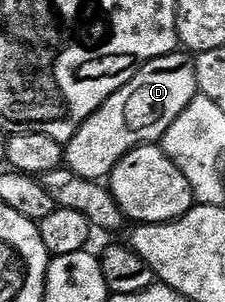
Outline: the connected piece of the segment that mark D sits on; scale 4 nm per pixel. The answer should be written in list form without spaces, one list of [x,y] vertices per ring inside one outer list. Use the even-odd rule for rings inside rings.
[[[178,50],[167,54],[163,58],[155,58],[151,62],[141,65],[137,69],[135,78],[127,82],[95,114],[88,116],[79,126],[79,130],[69,139],[68,144],[64,145],[64,163],[76,176],[82,176],[88,180],[104,181],[112,172],[113,167],[131,150],[135,150],[140,144],[157,144],[167,134],[167,130],[191,106],[191,102],[199,95],[197,86],[197,65],[184,51]]]

